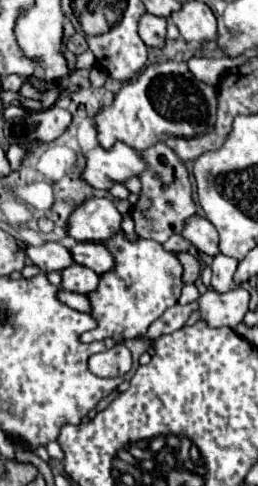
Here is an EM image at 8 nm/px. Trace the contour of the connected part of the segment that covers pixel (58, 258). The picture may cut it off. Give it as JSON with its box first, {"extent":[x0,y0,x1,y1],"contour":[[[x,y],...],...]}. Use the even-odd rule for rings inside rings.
{"extent":[26,243,74,273],"contour":[[[44,243],[40,247],[28,247],[26,255],[44,273],[62,271],[64,267],[70,267],[74,263],[72,255],[68,255],[68,249],[64,245],[60,245],[60,243]]]}

